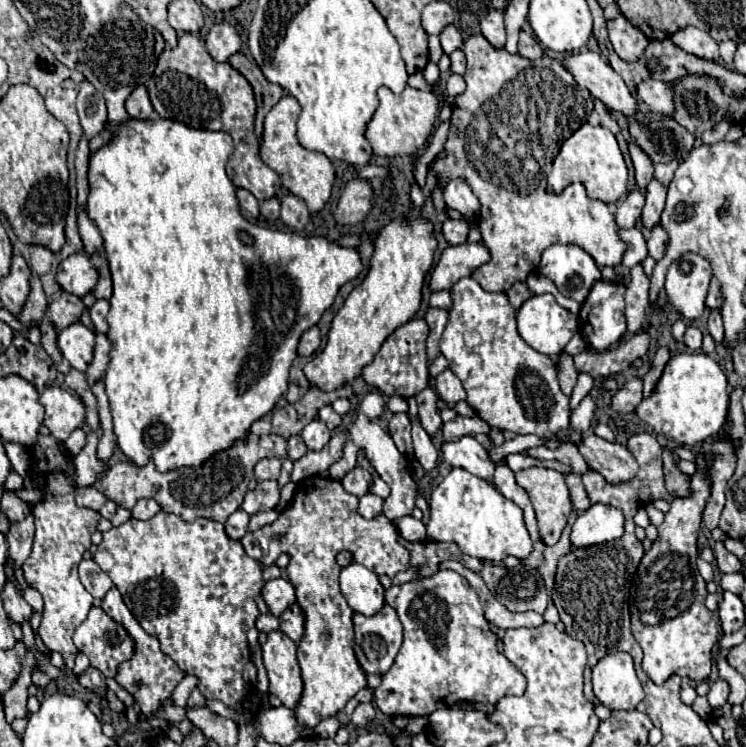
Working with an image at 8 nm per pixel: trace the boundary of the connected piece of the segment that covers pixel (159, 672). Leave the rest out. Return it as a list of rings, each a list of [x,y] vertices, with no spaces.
[[[117,587],[109,589],[109,593],[107,593],[105,599],[101,601],[101,609],[103,609],[113,621],[117,621],[119,625],[125,627],[125,631],[129,633],[129,637],[131,637],[131,641],[133,641],[133,645],[135,645],[133,657],[131,657],[129,661],[123,661],[123,665],[119,665],[115,681],[135,697],[135,701],[137,701],[139,707],[141,707],[141,713],[151,715],[151,713],[155,713],[155,711],[161,707],[161,703],[163,703],[165,699],[171,697],[171,693],[173,693],[173,689],[177,687],[177,683],[185,677],[185,671],[179,669],[177,663],[175,663],[171,657],[167,657],[167,655],[159,649],[159,639],[157,639],[157,637],[151,637],[149,633],[143,631],[143,627],[139,625],[139,621],[131,615],[131,611],[127,609],[127,605],[123,603],[121,593],[117,591]]]

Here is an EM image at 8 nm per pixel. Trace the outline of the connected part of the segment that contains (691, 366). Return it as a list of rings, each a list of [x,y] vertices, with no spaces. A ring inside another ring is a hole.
[[[677,353],[665,365],[655,389],[649,397],[643,397],[641,407],[635,409],[641,421],[651,429],[679,445],[699,445],[717,435],[729,409],[727,377],[723,369],[705,353]]]

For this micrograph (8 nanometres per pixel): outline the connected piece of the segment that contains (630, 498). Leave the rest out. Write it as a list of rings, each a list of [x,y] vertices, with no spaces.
[[[639,433],[639,435],[633,435],[629,437],[629,443],[627,443],[627,449],[631,451],[631,455],[635,457],[635,461],[639,463],[639,473],[633,481],[629,483],[621,483],[621,485],[609,485],[597,471],[589,471],[587,475],[583,475],[583,485],[585,485],[585,491],[589,495],[589,501],[591,503],[609,503],[609,505],[633,505],[633,513],[639,509],[639,505],[643,505],[643,499],[665,499],[665,501],[671,501],[673,497],[667,493],[665,489],[665,483],[663,483],[663,463],[661,463],[661,445],[657,441],[657,437],[649,435],[649,433]]]

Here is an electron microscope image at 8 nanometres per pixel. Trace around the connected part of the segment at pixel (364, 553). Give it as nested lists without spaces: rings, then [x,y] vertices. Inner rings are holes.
[[[311,477],[307,481],[301,481],[295,489],[293,501],[291,505],[279,513],[279,519],[273,525],[267,525],[263,529],[257,529],[255,533],[247,533],[241,543],[245,547],[245,553],[249,557],[253,557],[255,561],[259,561],[261,565],[273,565],[273,561],[281,555],[281,553],[289,553],[291,561],[289,561],[289,581],[295,587],[297,593],[297,603],[303,607],[305,611],[305,635],[299,643],[297,649],[297,661],[301,665],[301,677],[303,677],[303,695],[295,707],[295,719],[305,725],[305,727],[315,727],[321,719],[325,717],[333,717],[337,711],[341,711],[345,707],[345,703],[355,697],[357,691],[361,691],[363,687],[367,687],[367,677],[365,671],[359,667],[355,653],[353,653],[353,611],[349,609],[347,601],[341,597],[339,591],[339,571],[341,567],[337,565],[335,557],[339,551],[347,549],[353,553],[357,563],[363,563],[367,569],[377,571],[377,575],[387,575],[387,577],[395,577],[399,571],[407,571],[409,565],[409,553],[407,549],[397,541],[399,533],[397,527],[385,517],[379,515],[371,521],[363,519],[357,513],[357,497],[345,493],[345,489],[341,487],[339,481],[333,479],[325,479],[325,477]],[[277,533],[285,533],[283,539],[277,539]]]

